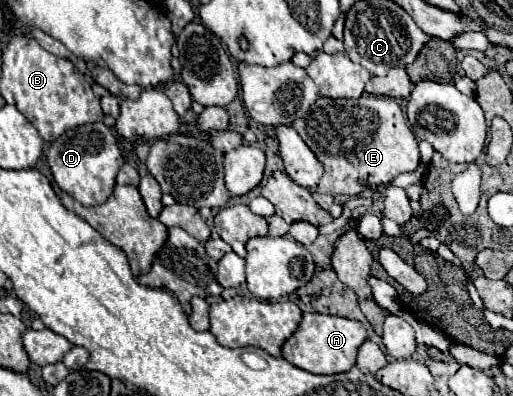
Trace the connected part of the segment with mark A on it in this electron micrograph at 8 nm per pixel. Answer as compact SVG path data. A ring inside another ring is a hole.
M304 313L298 329L282 345L282 357L294 367L300 367L310 373L320 373L320 375L346 373L356 365L356 351L364 341L366 341L366 329L360 321L322 315L322 313Z

